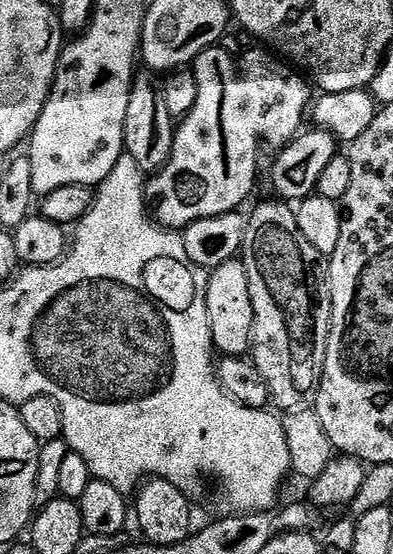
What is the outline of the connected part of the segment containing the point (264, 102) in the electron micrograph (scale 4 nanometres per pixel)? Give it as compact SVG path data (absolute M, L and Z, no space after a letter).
M215 46L204 49L194 60L192 71L198 87L196 106L181 117L174 130L166 165L154 177L149 177L144 189L153 219L163 228L185 230L200 218L239 211L243 207L241 204L249 198L258 176L258 140L267 140L274 150L281 150L303 131L302 123L305 120L307 123L312 108L311 85L307 77L279 59L273 51L262 51L266 52L246 52L237 60L222 46Z

